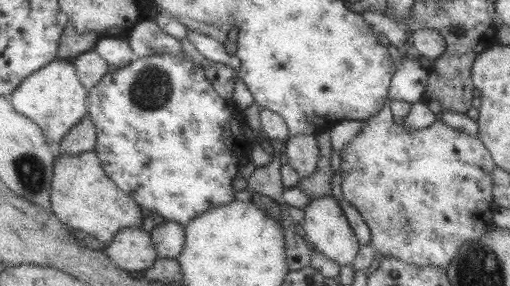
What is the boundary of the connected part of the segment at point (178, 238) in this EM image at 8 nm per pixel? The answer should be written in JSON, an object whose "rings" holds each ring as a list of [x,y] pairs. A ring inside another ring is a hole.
{"rings":[[[174,221],[155,225],[149,232],[155,255],[163,259],[176,259],[184,247],[184,226]]]}

